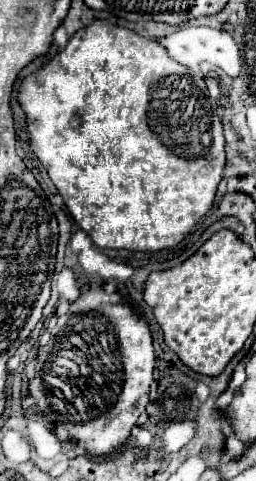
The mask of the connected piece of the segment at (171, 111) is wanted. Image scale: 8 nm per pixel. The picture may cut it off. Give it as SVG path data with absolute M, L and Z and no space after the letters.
M96 20L92 26L78 30L68 46L56 54L42 70L26 76L20 84L18 100L26 114L26 126L30 134L30 146L42 166L46 168L50 180L58 188L64 198L66 208L70 210L76 224L92 238L98 248L126 248L126 250L148 250L156 252L162 248L172 248L184 240L184 236L194 228L194 224L212 208L216 188L224 176L226 154L224 154L224 134L222 134L222 118L220 106L210 98L204 78L196 76L190 68L178 64L166 48L150 38L144 38L128 28L114 26L106 20Z

